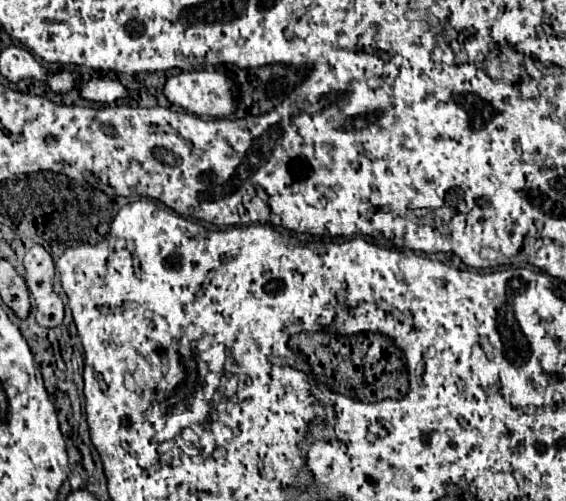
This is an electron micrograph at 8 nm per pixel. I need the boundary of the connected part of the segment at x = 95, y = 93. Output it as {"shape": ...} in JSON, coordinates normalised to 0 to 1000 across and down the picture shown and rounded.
{"shape":[[[166,156],[155,164],[145,164],[138,172],[138,188],[145,200],[170,204],[170,208],[198,208],[212,196],[226,192],[226,176],[216,172],[208,160],[194,156]]]}

